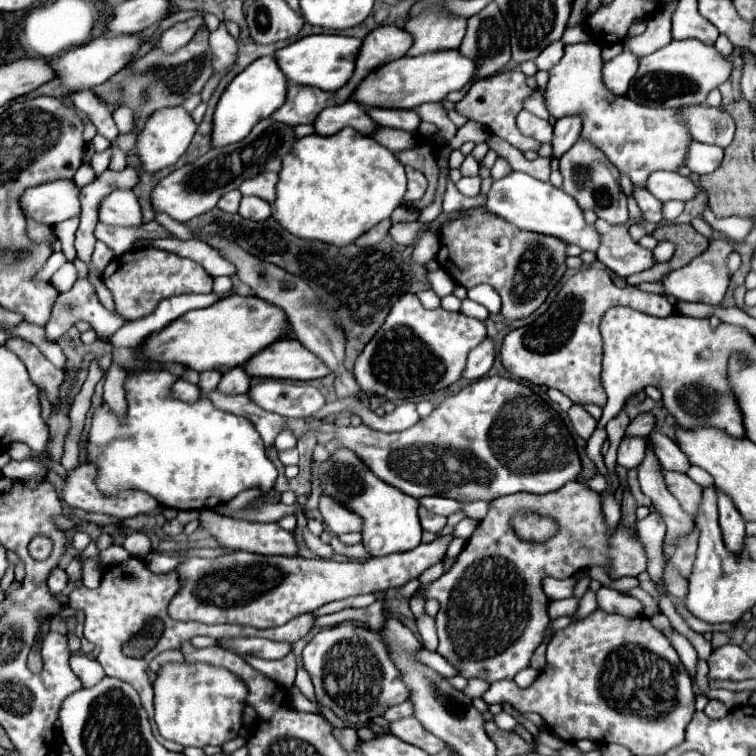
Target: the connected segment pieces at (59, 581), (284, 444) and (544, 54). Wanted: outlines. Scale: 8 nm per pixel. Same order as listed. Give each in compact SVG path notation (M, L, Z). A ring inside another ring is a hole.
M53 569L53 573L49 575L49 579L47 579L47 585L49 585L49 591L53 593L53 595L57 595L57 593L61 593L65 587L67 587L67 573L63 571L63 569Z
M285 427L279 435L277 435L277 439L275 439L275 449L277 451L285 451L285 449L293 449L297 445L297 437Z
M555 41L555 43L551 43L549 47L545 47L539 53L539 57L535 59L535 65L537 65L537 69L549 71L561 57L563 57L563 43L561 41Z

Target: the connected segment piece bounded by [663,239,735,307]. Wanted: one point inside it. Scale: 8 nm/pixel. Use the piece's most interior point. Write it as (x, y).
(705, 280)

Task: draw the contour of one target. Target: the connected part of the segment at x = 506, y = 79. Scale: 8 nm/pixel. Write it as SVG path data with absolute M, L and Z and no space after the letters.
M521 71L497 73L493 77L485 77L485 79L473 81L471 89L467 91L467 95L459 103L455 103L455 111L461 113L463 117L471 119L471 121L477 121L477 123L485 125L493 135L505 139L507 143L511 143L513 147L517 147L521 151L527 151L527 149L535 149L537 151L541 143L535 141L535 139L531 139L531 137L521 135L521 131L515 125L515 117L523 109L523 99L529 97L531 91L533 89L527 87L525 75Z

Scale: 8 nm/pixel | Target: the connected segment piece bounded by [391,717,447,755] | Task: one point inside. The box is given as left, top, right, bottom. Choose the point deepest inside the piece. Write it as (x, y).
(410, 730)

